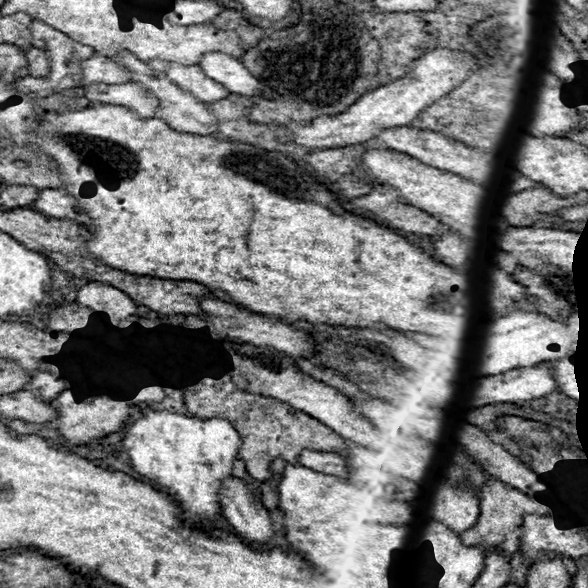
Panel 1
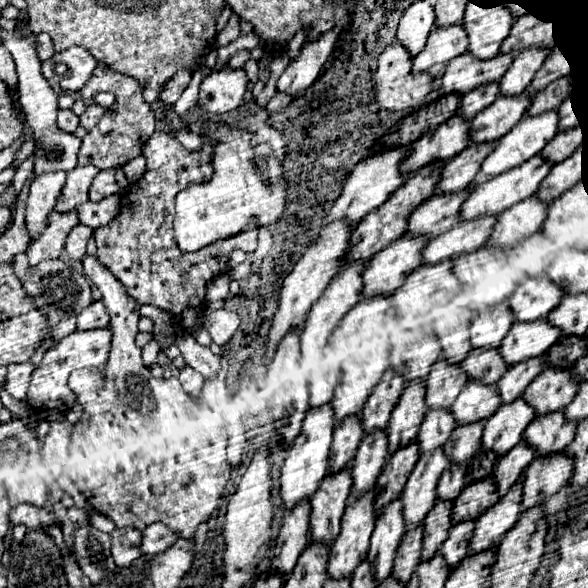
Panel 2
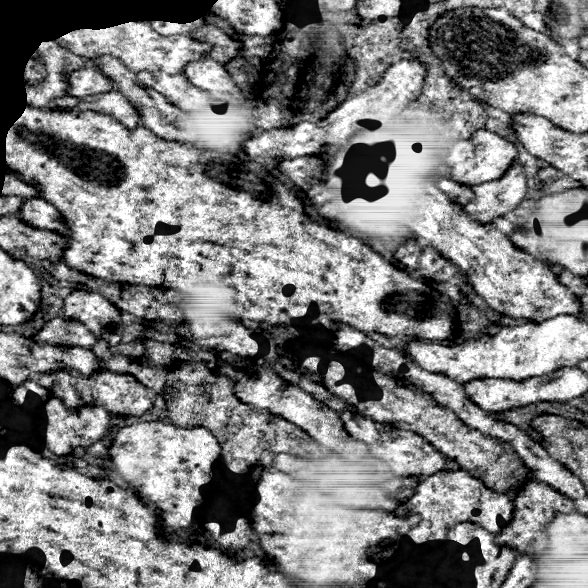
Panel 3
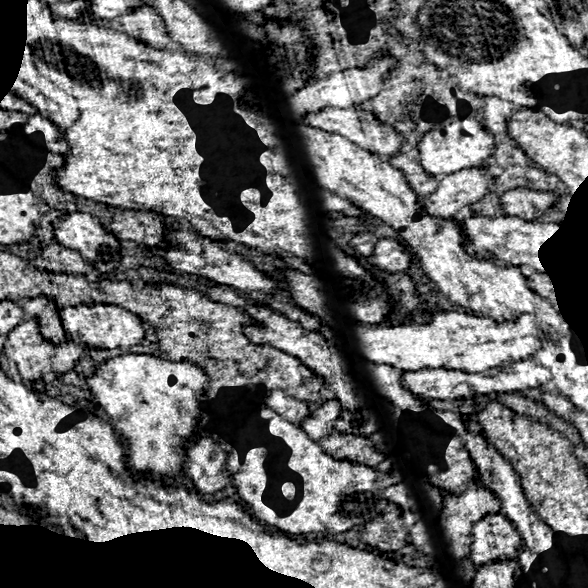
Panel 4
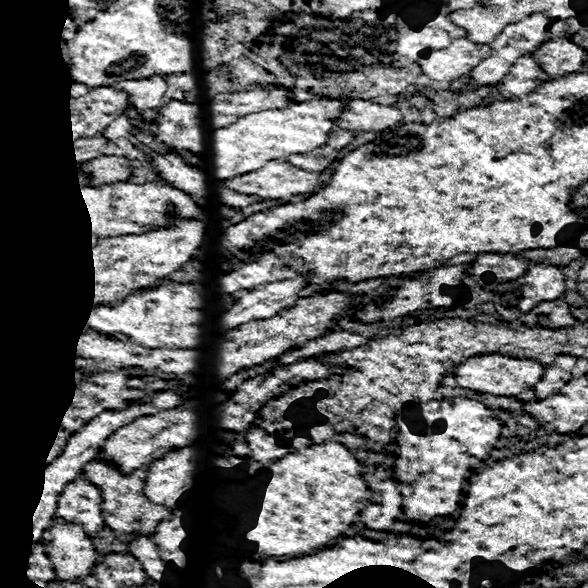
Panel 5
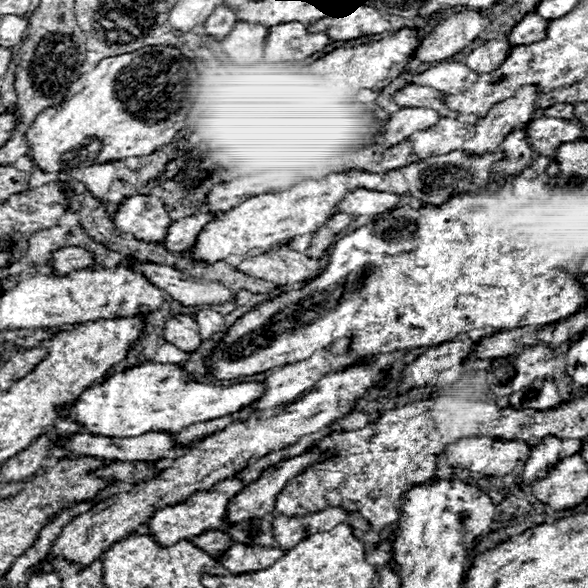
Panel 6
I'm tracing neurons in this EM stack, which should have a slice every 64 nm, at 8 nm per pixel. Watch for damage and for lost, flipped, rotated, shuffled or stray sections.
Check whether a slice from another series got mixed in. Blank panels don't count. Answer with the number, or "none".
2

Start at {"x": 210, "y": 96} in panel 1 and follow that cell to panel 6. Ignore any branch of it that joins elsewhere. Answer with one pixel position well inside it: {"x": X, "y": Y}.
{"x": 448, "y": 135}

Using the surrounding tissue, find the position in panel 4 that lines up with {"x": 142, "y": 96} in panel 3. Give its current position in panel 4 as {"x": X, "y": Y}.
{"x": 188, "y": 15}

